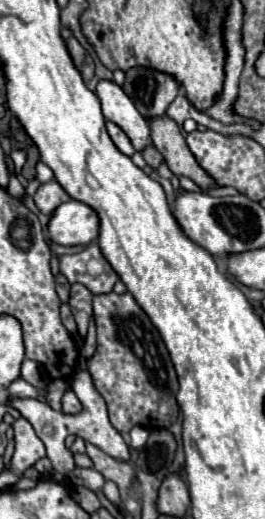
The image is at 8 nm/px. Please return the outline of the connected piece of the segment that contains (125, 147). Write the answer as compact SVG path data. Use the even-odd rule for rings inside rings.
M107 121L107 131L109 131L109 137L113 139L113 143L115 143L115 147L123 153L123 155L127 155L127 157L131 157L133 153L135 153L135 149L133 149L133 145L131 145L131 141L129 141L129 137L115 125L115 123L111 123L111 121Z

